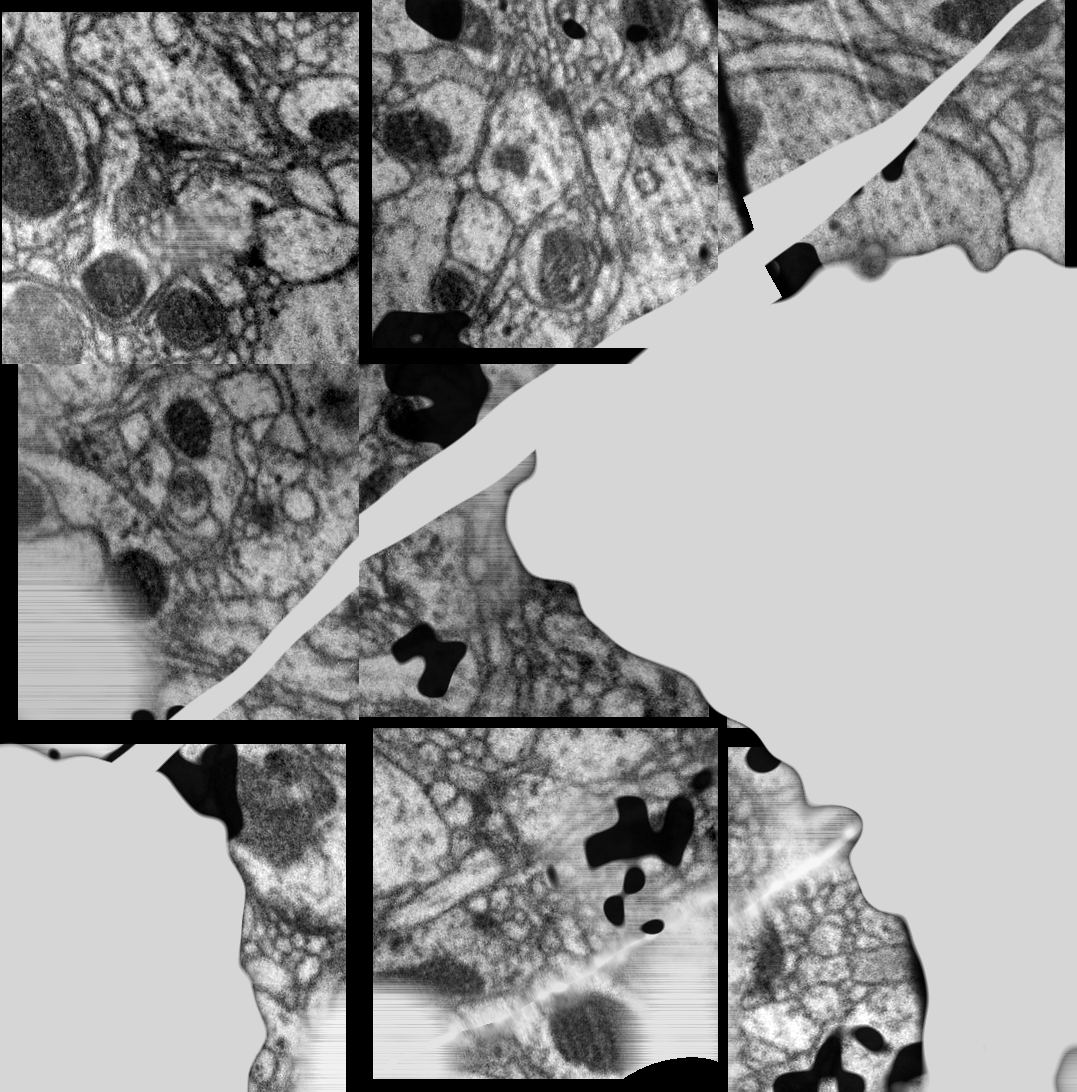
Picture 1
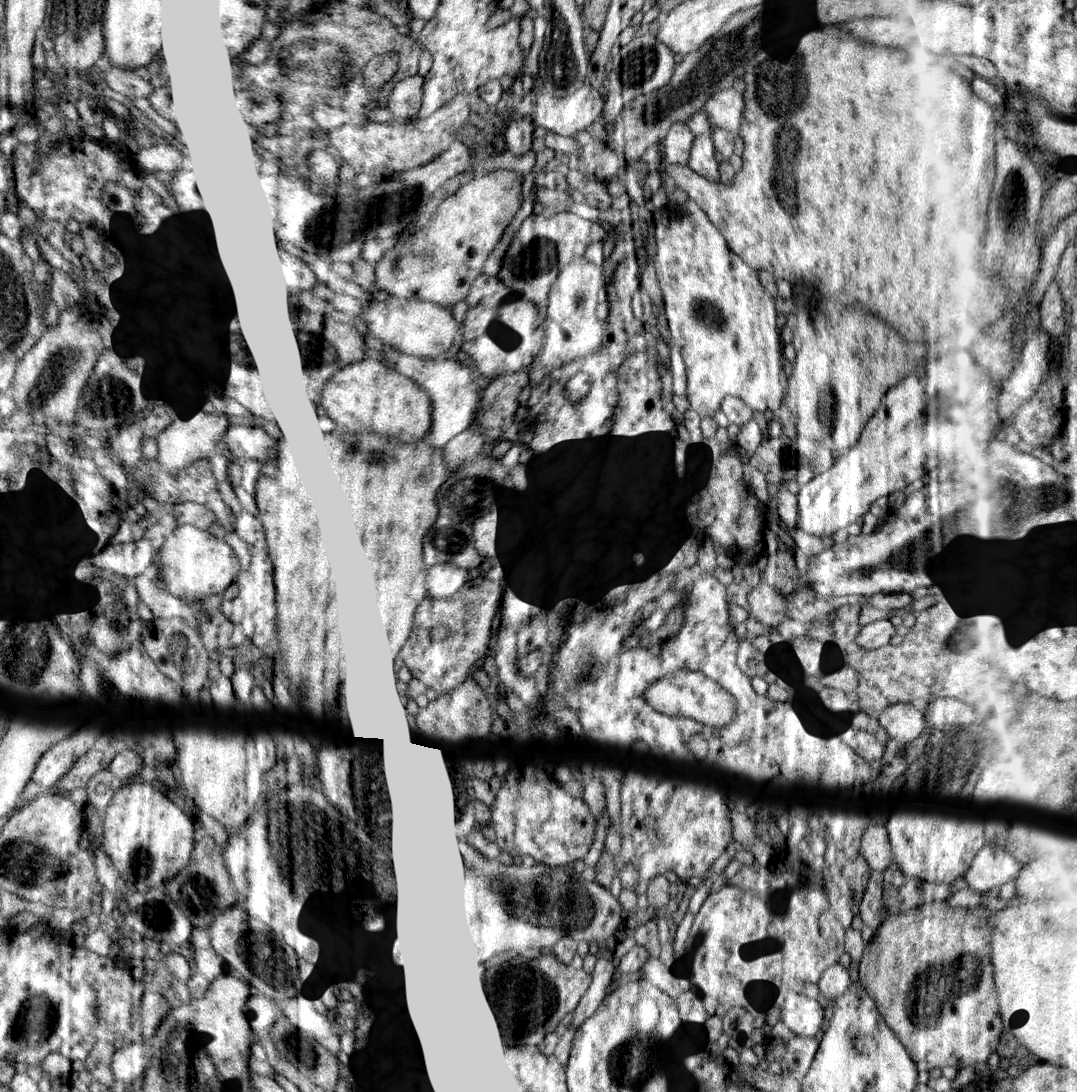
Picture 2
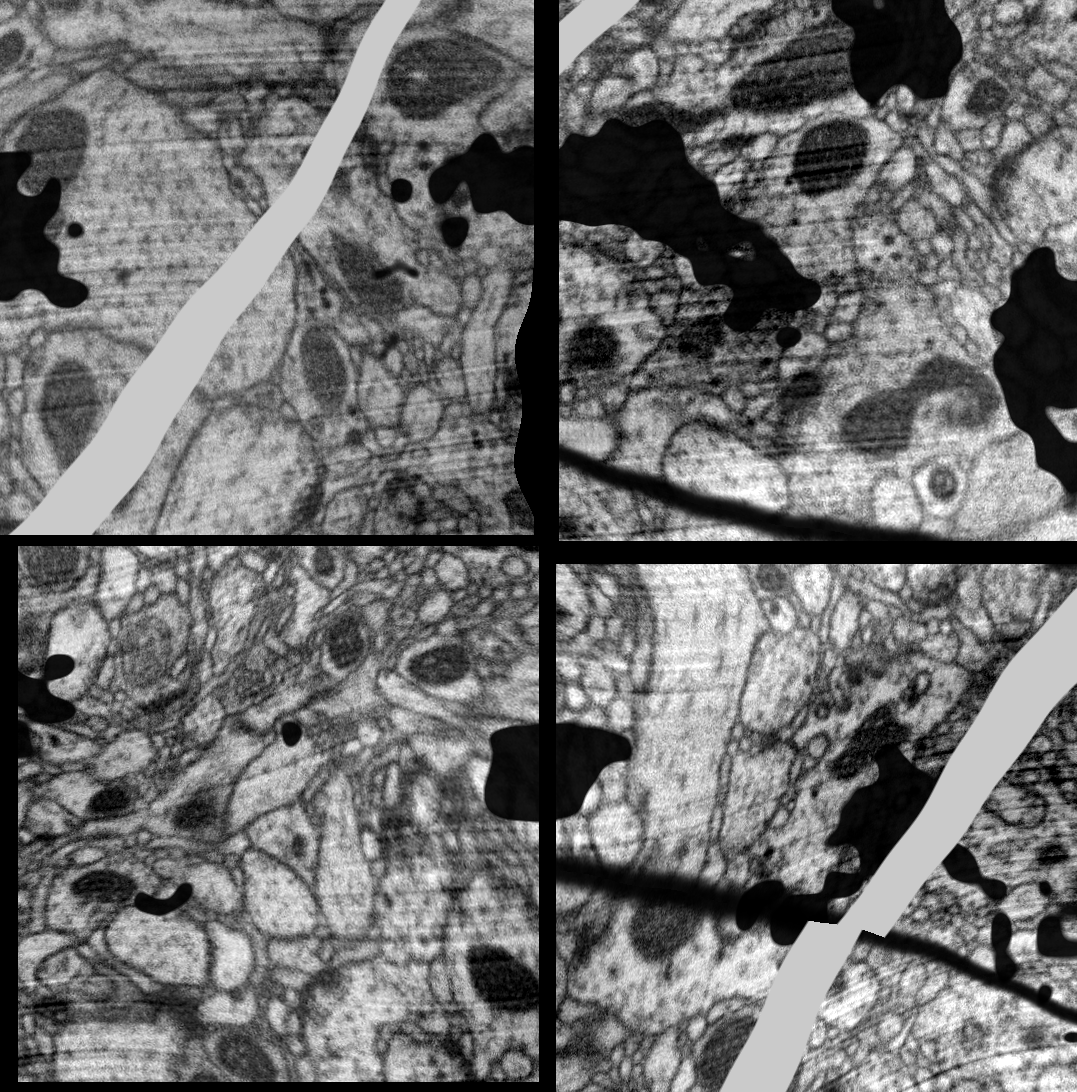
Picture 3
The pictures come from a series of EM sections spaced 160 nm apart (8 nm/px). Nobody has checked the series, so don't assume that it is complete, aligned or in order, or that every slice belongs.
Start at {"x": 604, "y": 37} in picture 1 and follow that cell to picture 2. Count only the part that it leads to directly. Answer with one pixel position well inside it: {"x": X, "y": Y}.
{"x": 571, "y": 115}

